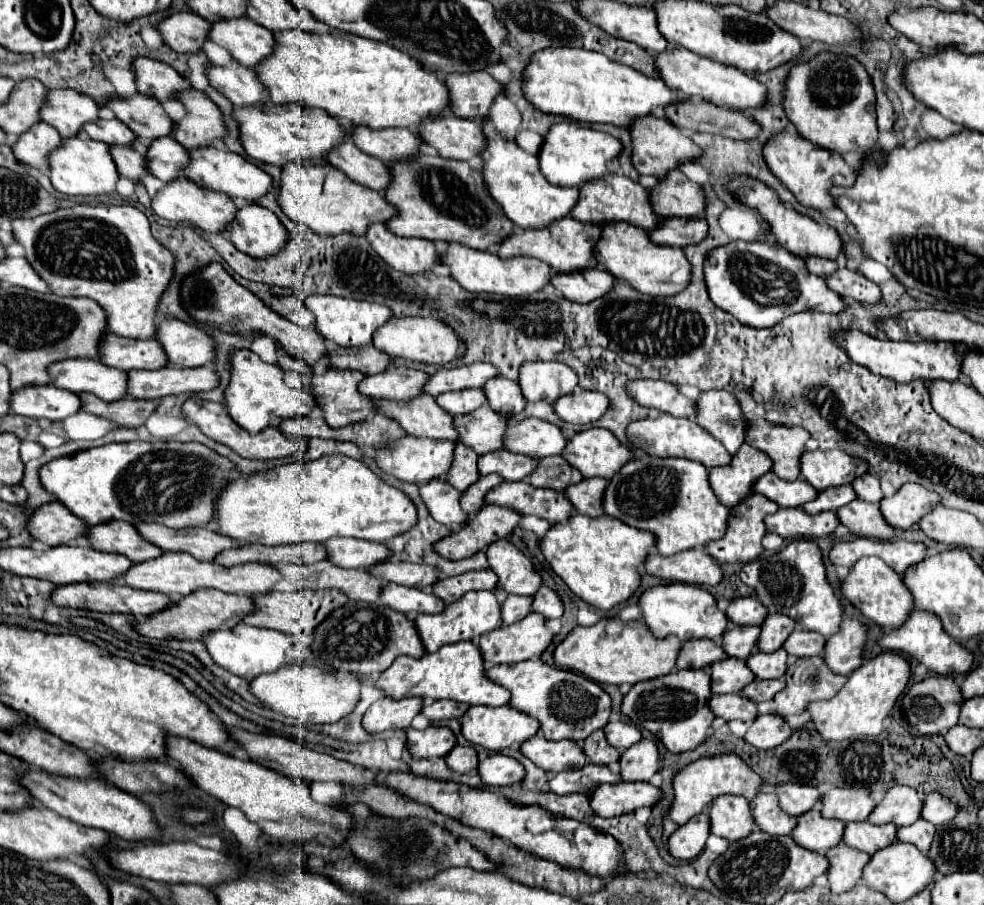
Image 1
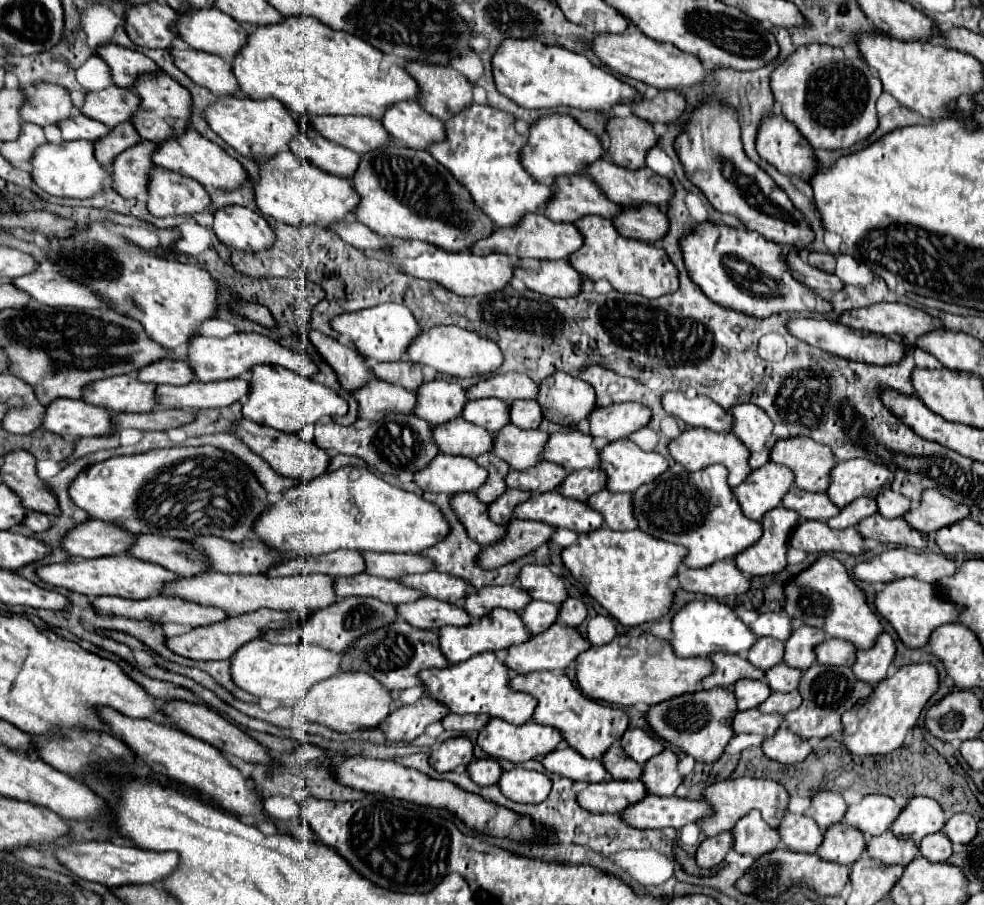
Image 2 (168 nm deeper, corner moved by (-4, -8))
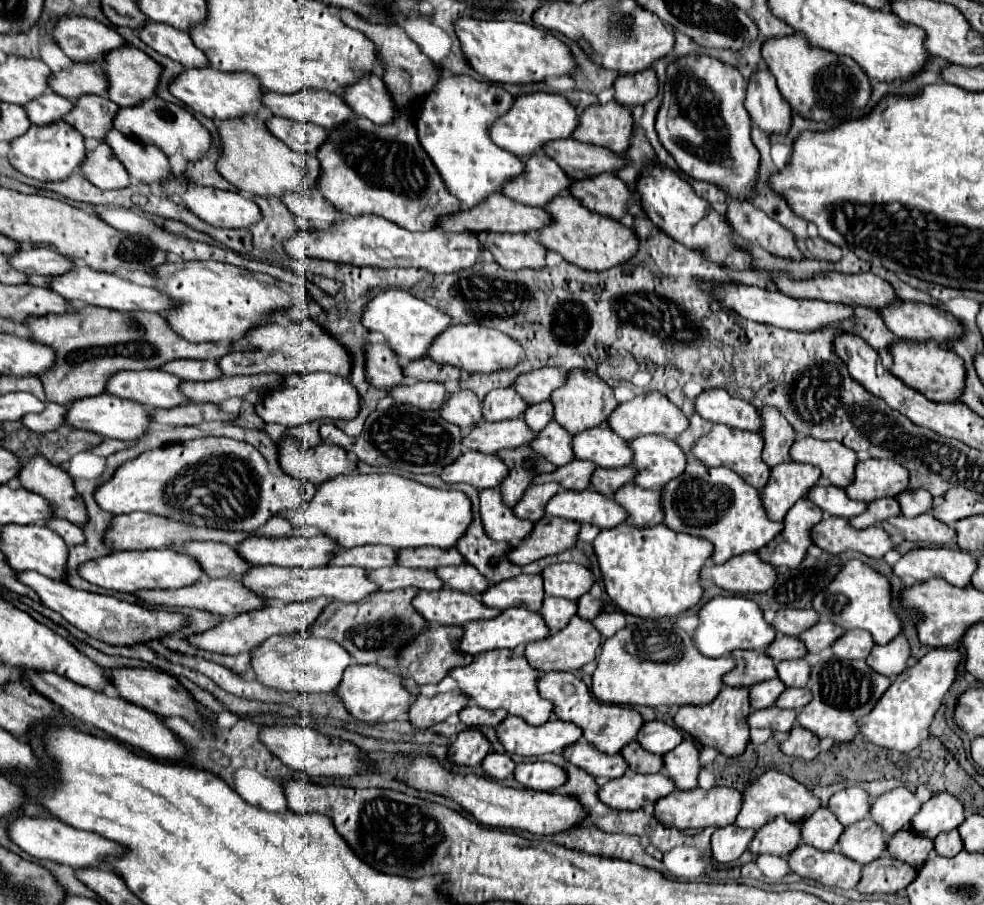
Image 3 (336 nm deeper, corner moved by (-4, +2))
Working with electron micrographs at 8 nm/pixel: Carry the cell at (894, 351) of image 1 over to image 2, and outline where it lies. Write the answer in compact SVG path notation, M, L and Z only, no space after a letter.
M792 317L788 319L788 333L792 333L792 337L818 347L826 353L838 355L838 357L846 357L850 361L862 361L862 363L874 363L874 365L890 365L890 363L898 363L904 355L904 345L896 339L878 335L878 333L864 333L862 329L848 329L846 325L834 323L834 321L826 321L826 319L806 319L806 317Z

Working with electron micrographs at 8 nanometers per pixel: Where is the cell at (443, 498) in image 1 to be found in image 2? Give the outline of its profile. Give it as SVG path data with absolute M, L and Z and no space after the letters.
M458 493L452 497L452 507L464 523L468 535L480 543L482 549L498 543L506 535L506 527L496 525L488 517L488 505L484 505L474 493Z

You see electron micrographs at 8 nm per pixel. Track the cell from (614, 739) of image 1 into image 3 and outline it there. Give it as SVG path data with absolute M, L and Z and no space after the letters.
M646 721L642 725L642 729L638 731L636 741L646 751L650 751L654 755L664 755L682 741L682 733L680 733L680 729L666 725L662 721Z

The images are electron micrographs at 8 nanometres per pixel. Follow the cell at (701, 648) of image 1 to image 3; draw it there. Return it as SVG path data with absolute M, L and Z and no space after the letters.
M732 651L736 667L724 675L724 685L730 687L750 687L752 683L774 679L774 661L760 651Z

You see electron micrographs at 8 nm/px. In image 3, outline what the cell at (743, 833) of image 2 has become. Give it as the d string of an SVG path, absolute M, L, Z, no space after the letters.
M778 815L756 831L750 841L750 851L754 855L770 853L786 857L792 849L796 849L796 845L800 845L800 825L788 823L782 815Z

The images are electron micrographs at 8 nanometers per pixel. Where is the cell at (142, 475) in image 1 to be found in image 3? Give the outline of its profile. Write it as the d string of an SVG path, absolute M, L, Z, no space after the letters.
M202 437L184 443L170 443L158 449L144 451L142 455L122 463L114 475L102 483L94 491L94 499L100 509L120 515L132 511L144 511L160 517L168 517L174 521L182 521L194 527L208 527L208 529L224 529L224 531L240 531L246 535L256 533L260 525L264 525L274 513L283 510L305 511L314 496L316 489L312 483L300 486L300 496L296 496L296 483L300 482L288 475L287 479L276 479L268 471L266 459L256 451L256 447L228 439L228 437Z

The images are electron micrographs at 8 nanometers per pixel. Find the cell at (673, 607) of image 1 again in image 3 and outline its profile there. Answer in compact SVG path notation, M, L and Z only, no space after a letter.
M714 597L698 609L698 627L692 633L692 641L696 649L706 657L720 657L728 655L734 649L754 649L764 651L776 631L764 621L760 607L744 597Z

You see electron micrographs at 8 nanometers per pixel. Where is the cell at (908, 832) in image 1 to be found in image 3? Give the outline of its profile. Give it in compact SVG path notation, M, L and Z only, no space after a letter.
M948 831L948 833L940 833L936 839L934 839L934 851L942 857L950 857L950 855L956 855L960 853L964 847L962 847L962 839L958 835L958 831Z

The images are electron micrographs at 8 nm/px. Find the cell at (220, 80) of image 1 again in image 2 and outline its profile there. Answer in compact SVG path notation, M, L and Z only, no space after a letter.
M170 47L168 51L174 57L174 65L182 73L186 73L196 85L210 89L216 97L228 97L238 93L236 77L228 67L228 61L224 61L222 57L194 49L182 51Z

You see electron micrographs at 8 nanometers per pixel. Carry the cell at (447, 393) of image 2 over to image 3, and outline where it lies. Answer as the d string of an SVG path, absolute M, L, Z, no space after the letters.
M460 389L460 391L452 391L448 393L446 401L440 405L438 413L448 419L450 423L456 423L462 429L472 427L472 423L482 421L480 415L480 401L478 397L468 391L468 389Z

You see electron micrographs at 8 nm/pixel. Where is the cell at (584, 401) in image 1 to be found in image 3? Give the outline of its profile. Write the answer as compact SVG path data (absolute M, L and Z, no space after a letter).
M650 391L646 395L634 397L632 401L618 403L606 423L624 441L634 439L636 435L646 435L646 433L656 433L656 435L666 435L668 439L676 439L688 427L688 419L682 415L682 411L674 403L670 403L666 395L658 391Z

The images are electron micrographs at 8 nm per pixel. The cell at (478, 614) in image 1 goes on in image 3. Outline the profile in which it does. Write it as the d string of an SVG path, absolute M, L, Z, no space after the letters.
M508 607L504 611L500 611L498 617L488 619L488 621L470 621L464 625L464 635L460 639L460 651L468 653L468 655L478 655L482 651L490 651L490 649L514 649L520 643L530 643L530 641L538 641L550 635L550 629L546 627L544 619L534 613L528 611L524 607Z

